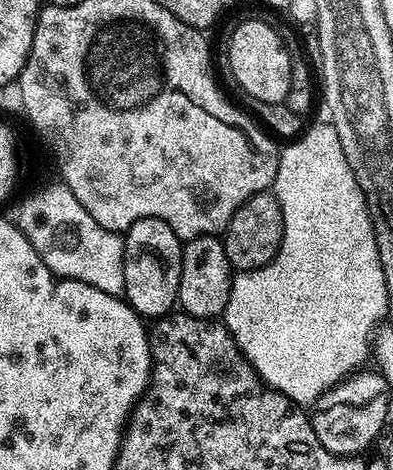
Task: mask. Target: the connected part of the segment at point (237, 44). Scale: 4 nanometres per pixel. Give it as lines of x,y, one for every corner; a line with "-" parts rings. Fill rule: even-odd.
246,18
230,34
230,43
226,46
226,62
230,65
230,74
234,82
254,102
276,104
285,102
290,83
290,57
280,40
277,29
269,26
262,18

